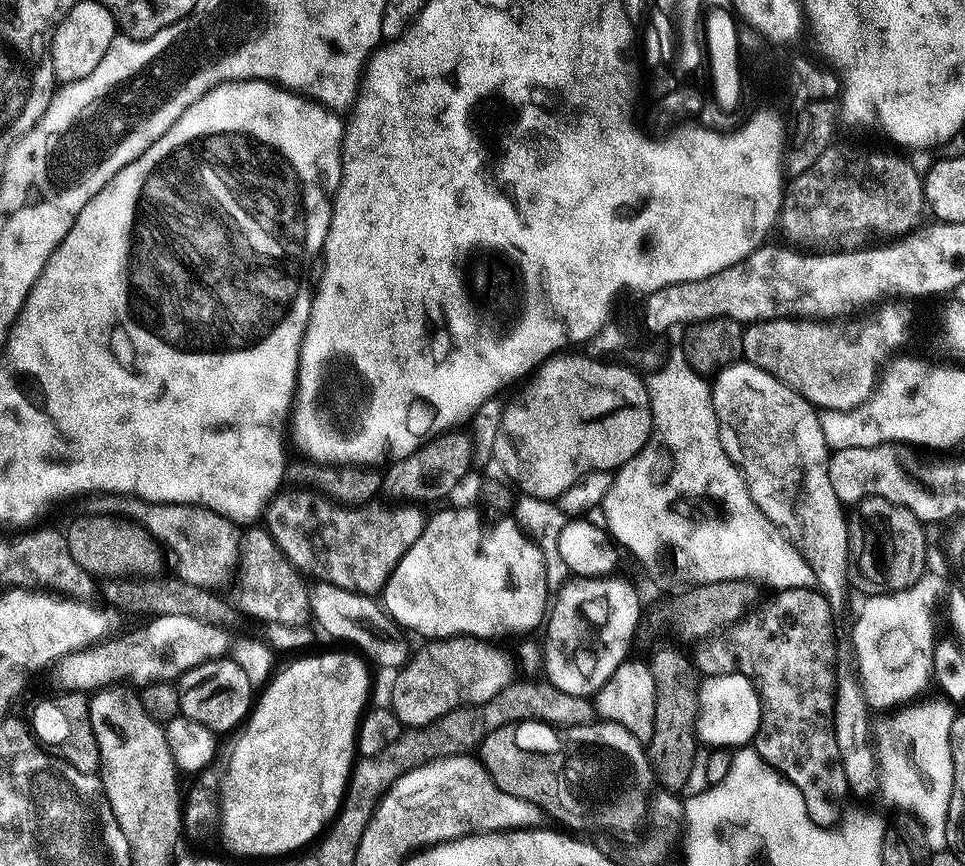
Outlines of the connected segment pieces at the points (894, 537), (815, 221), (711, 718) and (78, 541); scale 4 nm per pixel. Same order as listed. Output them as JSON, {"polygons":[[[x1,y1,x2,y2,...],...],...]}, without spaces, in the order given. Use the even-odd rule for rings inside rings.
{"polygons":[[[867,496,847,513,847,522,850,576,864,594,901,592,922,578,930,541,924,537,925,525,906,506,881,496]],[[833,146,822,150,822,155,818,157,818,162,814,162,814,166,810,166,810,170,806,170,806,174,798,174,791,177,790,183,787,185,784,193,784,202,780,209,778,217,779,225,788,232,793,232,800,240,812,240,817,236,820,240,828,240,831,236,844,236,847,232,870,232,872,230,878,232,896,232,892,234,908,234,917,227,916,223,920,220,920,215,926,212,926,201,924,199,924,181,922,172,919,172,914,165,908,160,903,160,900,156,895,156,892,152,859,152,856,148,839,148]],[[738,670,721,676,708,674,703,679,696,692,695,725,699,743,729,750,751,745,760,729,760,695,751,680]],[[112,514,80,516,66,529,68,554,74,564,89,577,148,578,160,564,162,549,147,530,127,519]]]}

